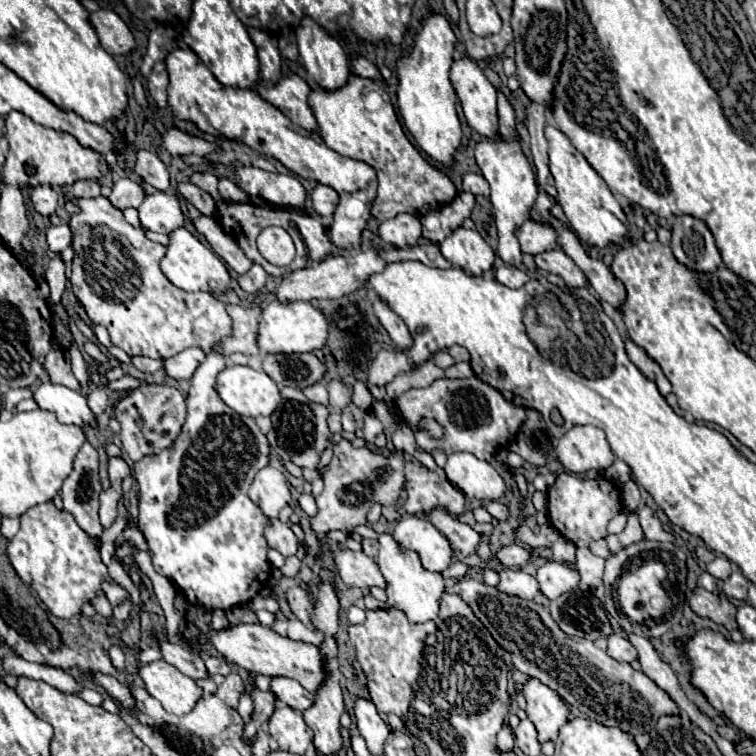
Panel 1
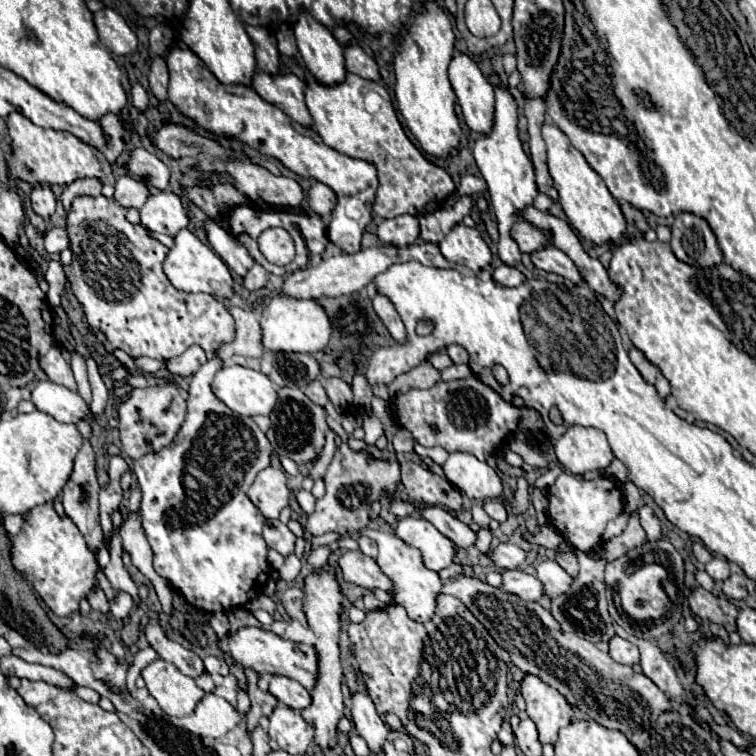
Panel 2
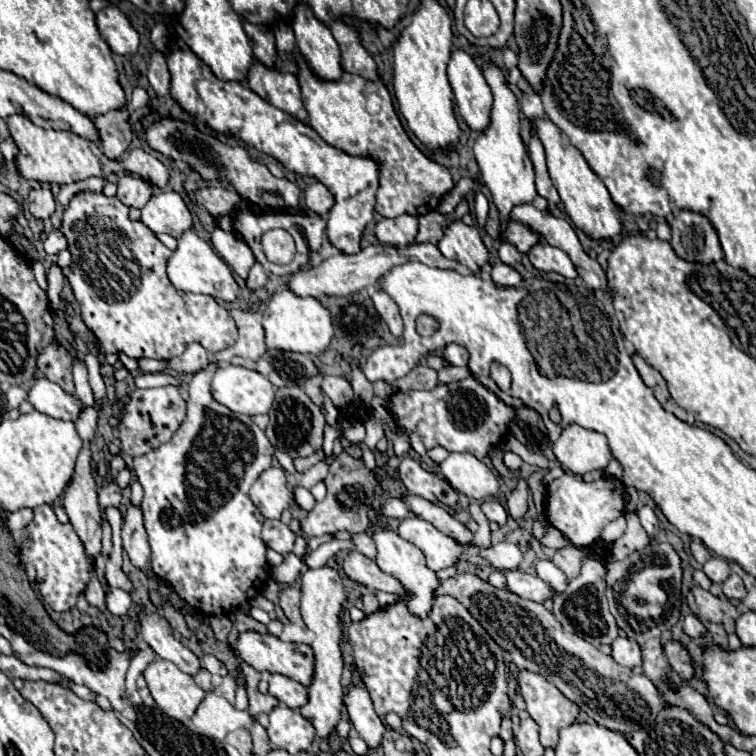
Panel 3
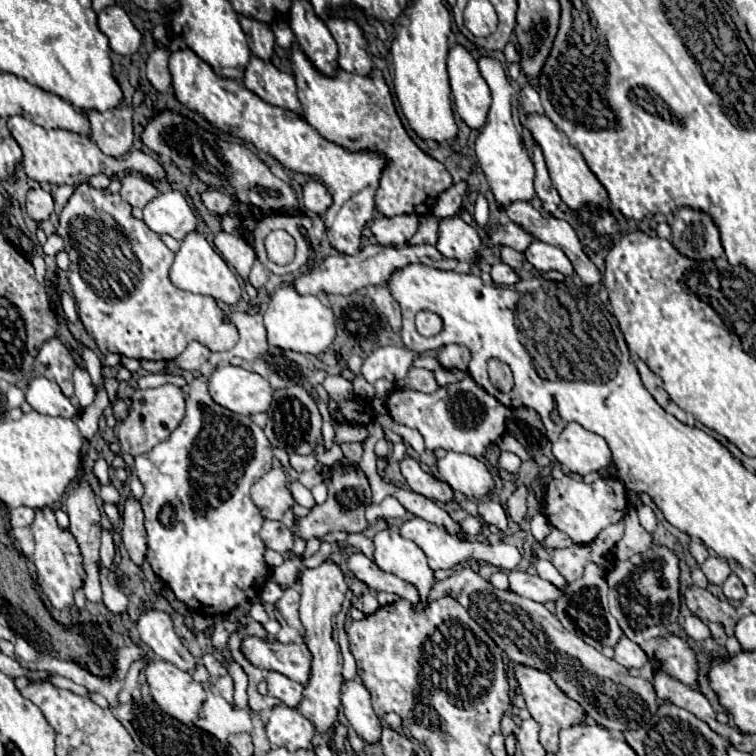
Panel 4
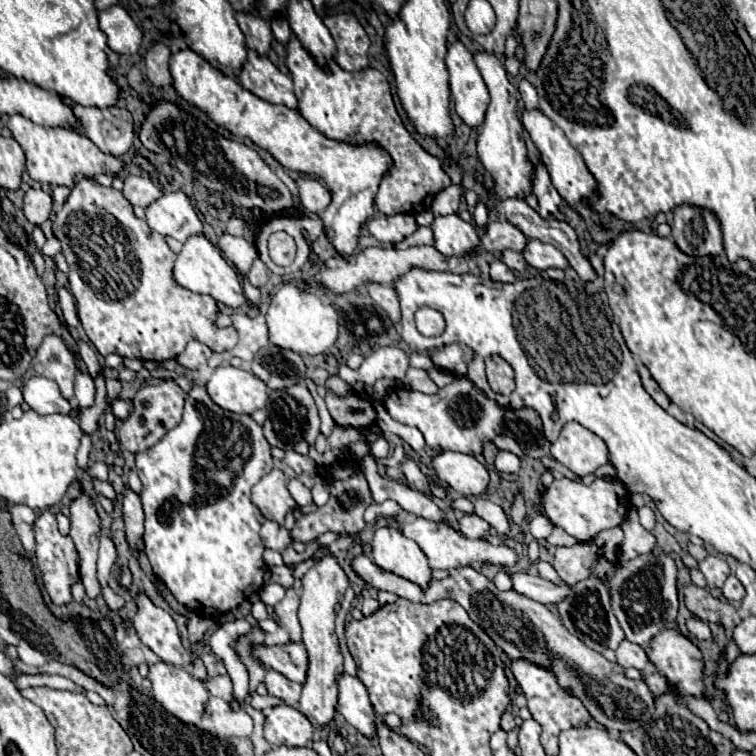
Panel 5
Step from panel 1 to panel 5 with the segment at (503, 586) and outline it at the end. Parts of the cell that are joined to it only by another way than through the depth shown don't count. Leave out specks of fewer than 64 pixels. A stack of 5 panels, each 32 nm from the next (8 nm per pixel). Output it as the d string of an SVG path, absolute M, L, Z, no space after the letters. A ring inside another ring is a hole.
M522 572L512 574L512 582L514 582L516 592L520 592L540 604L558 604L560 600L564 600L564 596L568 596L568 592L572 592L572 588L568 584L556 584L556 582L544 580L540 576L522 574Z

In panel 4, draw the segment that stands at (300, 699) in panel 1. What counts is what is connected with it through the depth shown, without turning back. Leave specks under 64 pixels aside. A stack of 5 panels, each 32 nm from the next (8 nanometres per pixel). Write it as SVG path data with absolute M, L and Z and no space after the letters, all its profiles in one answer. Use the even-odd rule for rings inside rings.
M268 672L266 682L268 682L270 696L280 698L286 706L292 706L292 708L298 706L300 698L302 698L302 688L304 688L302 684L292 682L290 678L286 678L284 674L278 674L278 672Z

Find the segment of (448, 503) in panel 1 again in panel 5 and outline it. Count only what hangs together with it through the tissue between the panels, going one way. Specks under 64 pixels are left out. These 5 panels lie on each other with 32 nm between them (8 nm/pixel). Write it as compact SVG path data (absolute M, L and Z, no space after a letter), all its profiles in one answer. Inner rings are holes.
M408 458L407 461L402 466L403 474L406 476L406 480L408 480L408 484L412 486L412 488L416 488L416 490L420 490L420 492L432 492L432 494L436 494L436 496L446 496L446 492L442 490L442 488L438 488L438 486L430 486L428 482L426 482L426 478L424 478L424 474L422 474L419 466L415 461Z

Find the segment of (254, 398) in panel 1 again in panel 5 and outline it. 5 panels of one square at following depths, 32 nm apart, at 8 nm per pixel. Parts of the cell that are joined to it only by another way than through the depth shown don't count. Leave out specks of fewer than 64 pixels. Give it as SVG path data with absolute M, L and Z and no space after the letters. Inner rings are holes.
M230 364L212 372L206 390L214 404L236 414L252 414L268 404L268 386L254 374Z

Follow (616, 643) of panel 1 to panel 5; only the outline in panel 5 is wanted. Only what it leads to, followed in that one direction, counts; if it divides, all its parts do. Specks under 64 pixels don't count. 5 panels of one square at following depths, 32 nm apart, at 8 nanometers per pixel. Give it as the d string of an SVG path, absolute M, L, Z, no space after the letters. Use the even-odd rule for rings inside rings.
M622 640L622 644L616 648L616 658L618 658L618 664L622 668L632 666L632 668L638 668L642 672L648 666L648 656L646 656L644 648L638 644L632 644L628 640Z

